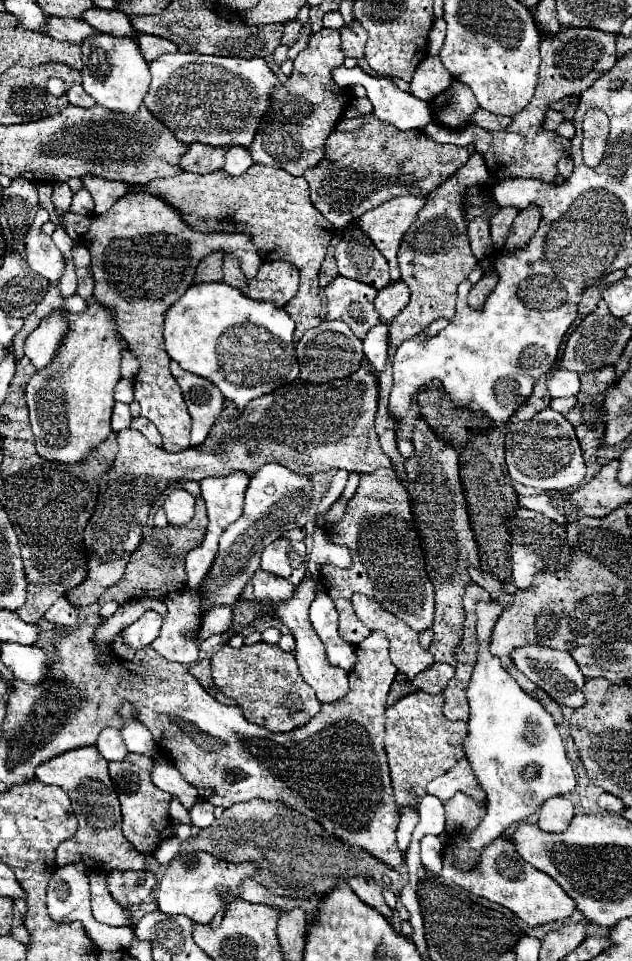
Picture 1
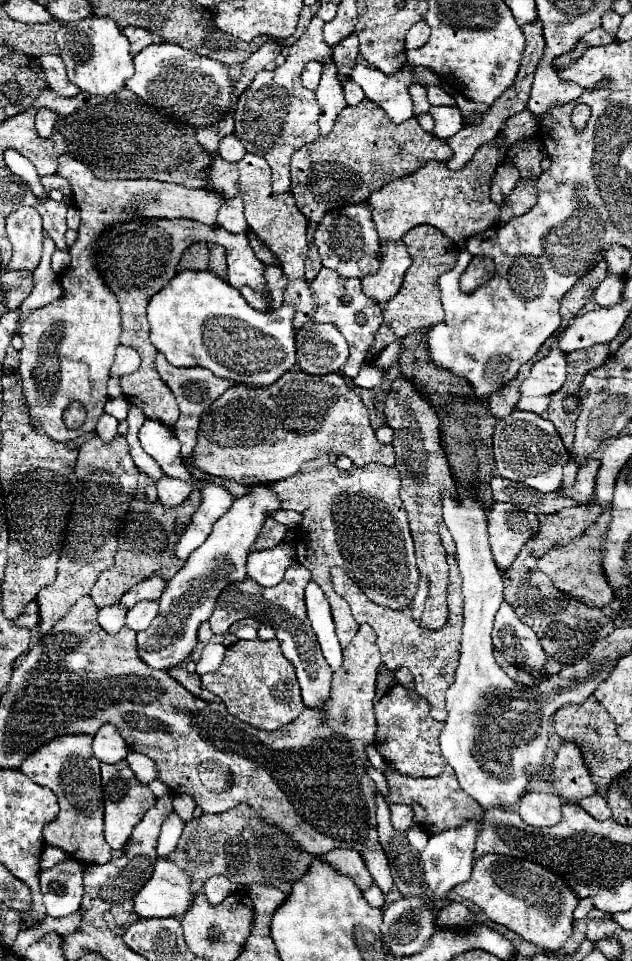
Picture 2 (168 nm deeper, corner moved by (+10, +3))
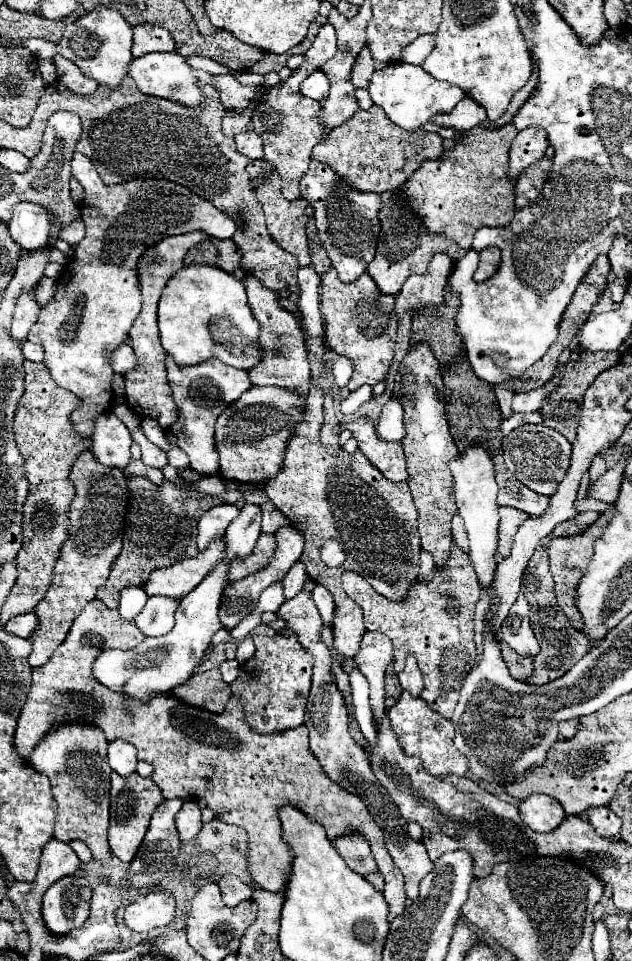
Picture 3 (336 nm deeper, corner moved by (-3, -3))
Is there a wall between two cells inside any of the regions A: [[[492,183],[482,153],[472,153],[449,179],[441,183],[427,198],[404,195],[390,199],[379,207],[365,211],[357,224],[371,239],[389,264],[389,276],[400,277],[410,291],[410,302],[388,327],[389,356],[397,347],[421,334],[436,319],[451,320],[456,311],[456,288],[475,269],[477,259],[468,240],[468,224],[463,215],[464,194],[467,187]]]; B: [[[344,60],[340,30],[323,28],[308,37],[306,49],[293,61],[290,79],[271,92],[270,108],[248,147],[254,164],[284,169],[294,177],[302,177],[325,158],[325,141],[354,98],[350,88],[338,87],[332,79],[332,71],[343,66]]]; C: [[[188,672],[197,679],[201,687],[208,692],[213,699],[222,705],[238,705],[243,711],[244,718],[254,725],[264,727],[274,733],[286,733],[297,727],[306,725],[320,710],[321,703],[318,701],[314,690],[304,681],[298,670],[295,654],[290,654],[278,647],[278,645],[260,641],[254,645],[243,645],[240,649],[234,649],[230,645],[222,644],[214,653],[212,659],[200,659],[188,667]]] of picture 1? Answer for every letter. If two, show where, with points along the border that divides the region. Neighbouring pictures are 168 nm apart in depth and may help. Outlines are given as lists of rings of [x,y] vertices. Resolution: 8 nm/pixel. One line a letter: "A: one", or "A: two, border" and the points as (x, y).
A: two, border (427, 198), (398, 247), (397, 264), (400, 276)
B: one
C: two, border (211, 660), (211, 679), (235, 703)

